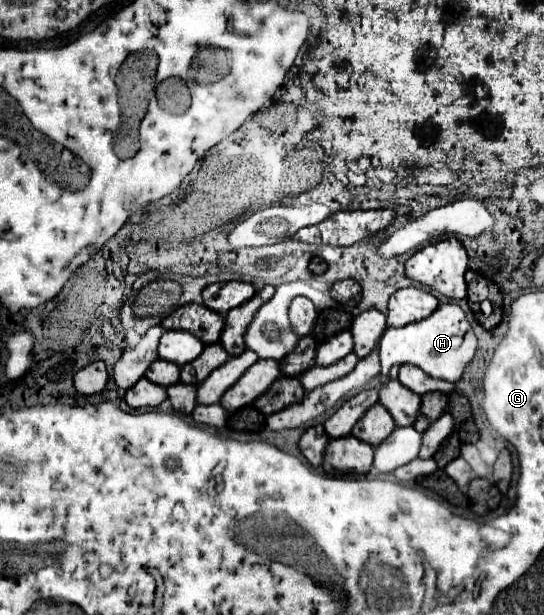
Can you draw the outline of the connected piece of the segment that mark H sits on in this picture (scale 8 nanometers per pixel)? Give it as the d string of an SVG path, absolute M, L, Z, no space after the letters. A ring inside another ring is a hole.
M456 303L440 305L430 317L404 325L388 327L380 339L380 361L382 361L382 385L388 381L388 371L392 365L416 365L426 371L430 377L440 377L444 381L460 381L464 369L474 359L476 353L476 335L466 319L466 313Z

